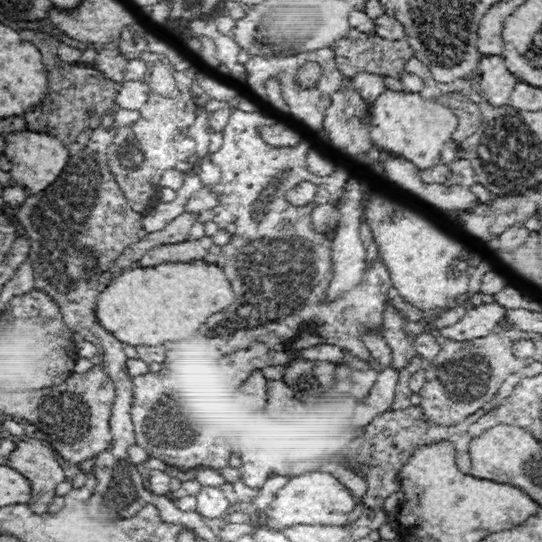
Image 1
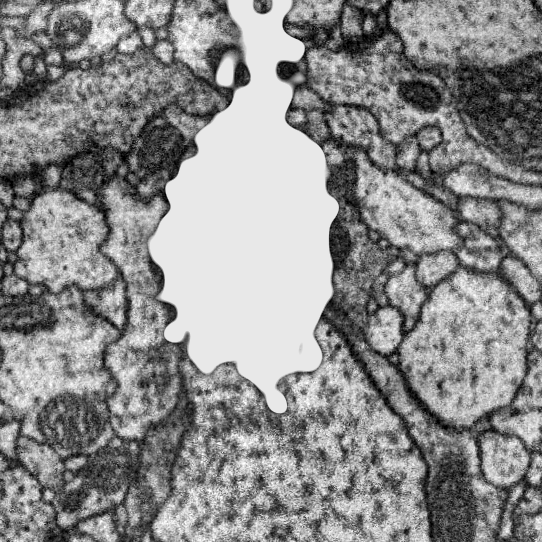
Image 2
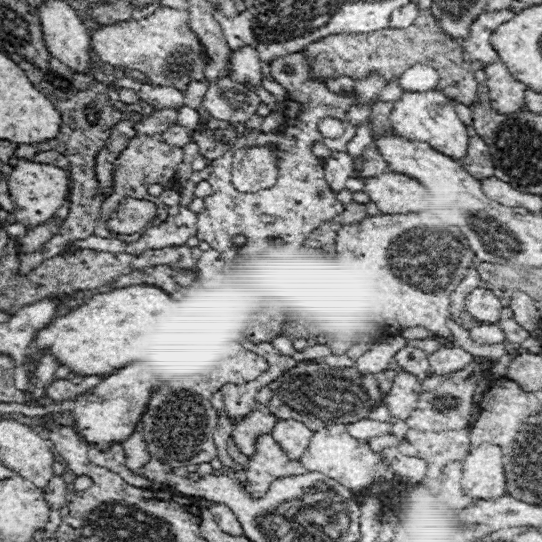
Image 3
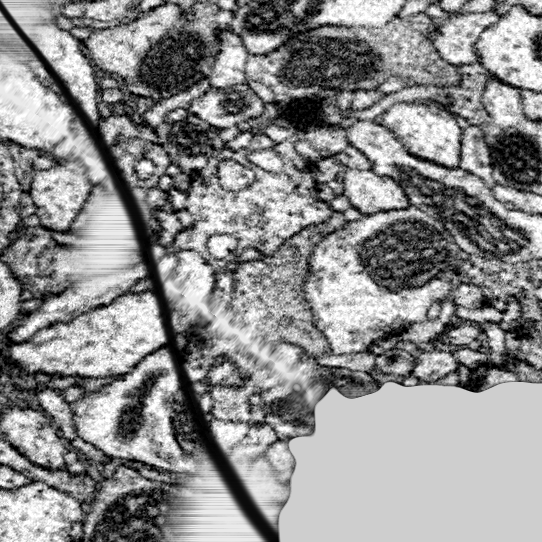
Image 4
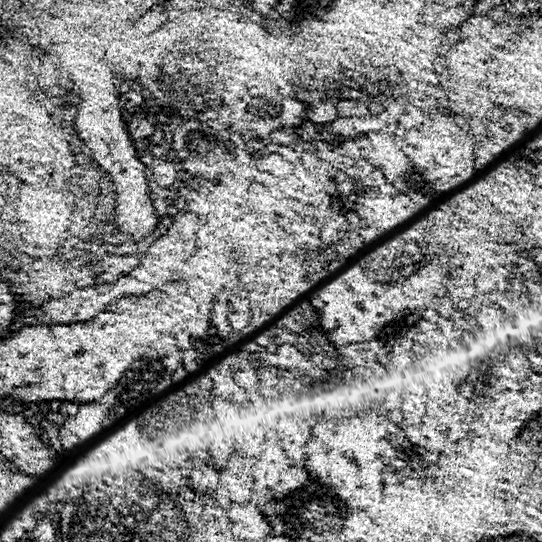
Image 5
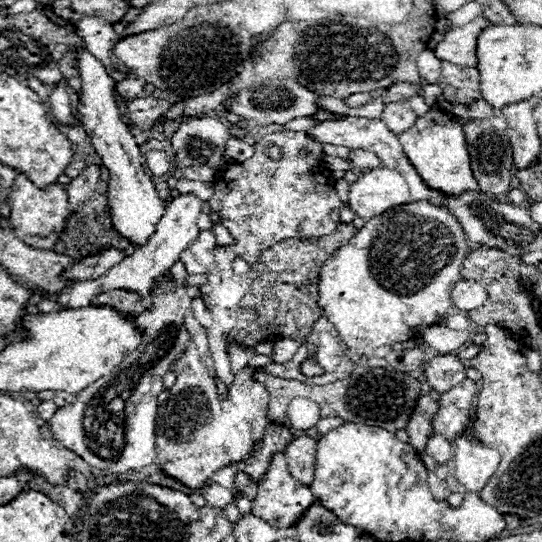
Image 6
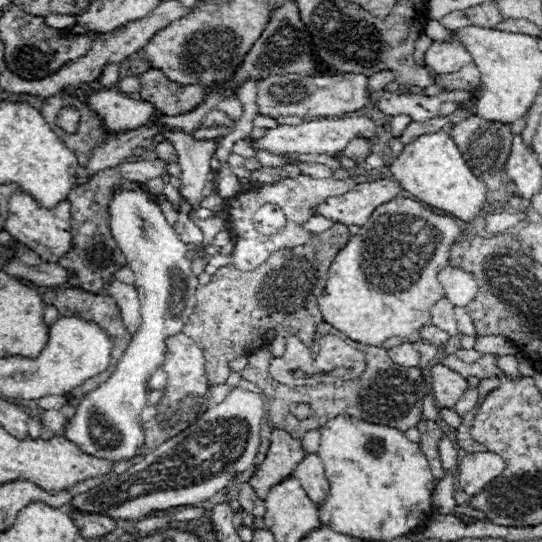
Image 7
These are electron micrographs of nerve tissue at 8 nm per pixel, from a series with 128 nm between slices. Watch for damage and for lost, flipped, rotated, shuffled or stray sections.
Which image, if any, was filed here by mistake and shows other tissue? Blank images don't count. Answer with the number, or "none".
2

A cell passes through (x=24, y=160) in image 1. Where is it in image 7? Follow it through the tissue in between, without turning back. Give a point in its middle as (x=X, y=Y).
(x=49, y=232)

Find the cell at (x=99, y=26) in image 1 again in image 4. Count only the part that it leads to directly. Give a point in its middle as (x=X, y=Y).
(x=158, y=56)

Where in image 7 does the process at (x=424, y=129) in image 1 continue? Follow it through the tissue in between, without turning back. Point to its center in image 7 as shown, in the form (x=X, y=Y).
(x=432, y=169)

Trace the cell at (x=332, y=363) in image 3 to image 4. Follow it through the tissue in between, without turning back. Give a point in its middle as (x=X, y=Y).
(x=366, y=362)

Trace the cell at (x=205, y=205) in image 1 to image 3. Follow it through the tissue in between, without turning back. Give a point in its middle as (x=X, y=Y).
(x=181, y=224)

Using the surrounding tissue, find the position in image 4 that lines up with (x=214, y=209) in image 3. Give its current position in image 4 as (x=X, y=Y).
(x=194, y=212)

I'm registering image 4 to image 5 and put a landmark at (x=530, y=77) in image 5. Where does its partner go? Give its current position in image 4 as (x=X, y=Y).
(x=514, y=56)

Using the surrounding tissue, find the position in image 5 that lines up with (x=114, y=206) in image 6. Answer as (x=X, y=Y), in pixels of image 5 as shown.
(x=117, y=218)

